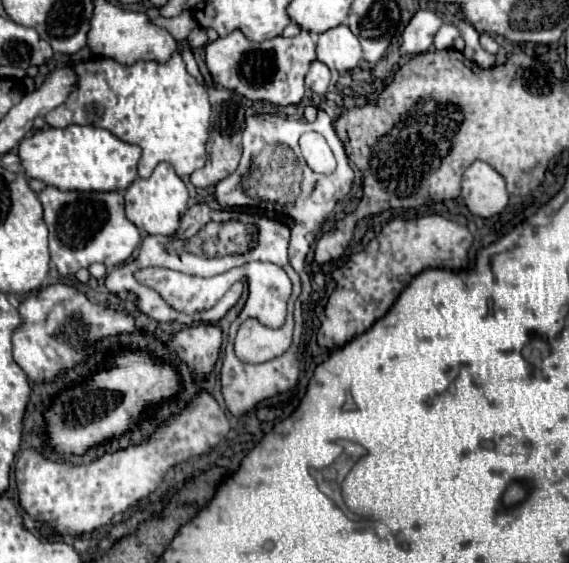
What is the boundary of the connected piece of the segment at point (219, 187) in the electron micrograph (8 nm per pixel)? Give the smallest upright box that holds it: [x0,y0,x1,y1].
[216,172,256,208]

